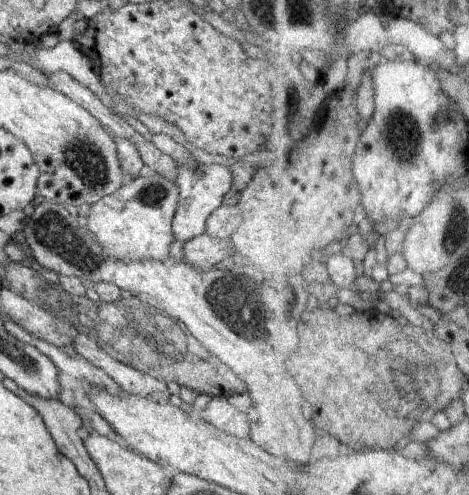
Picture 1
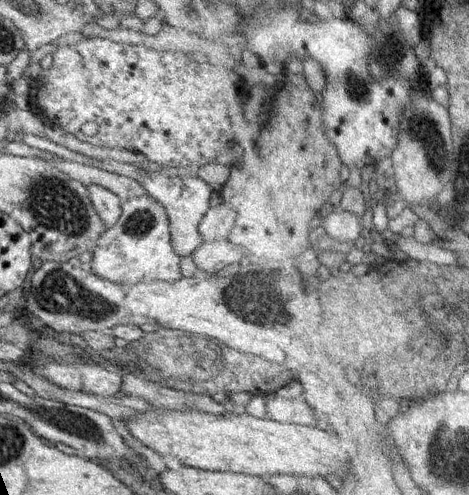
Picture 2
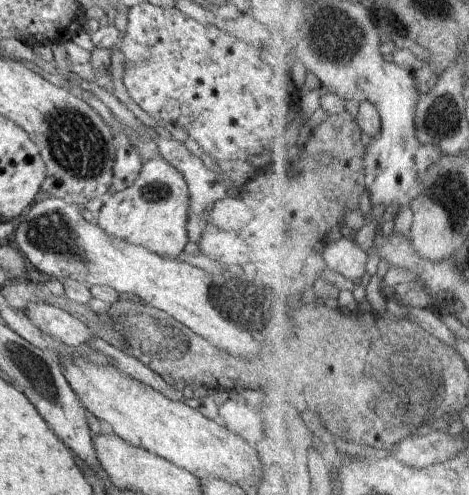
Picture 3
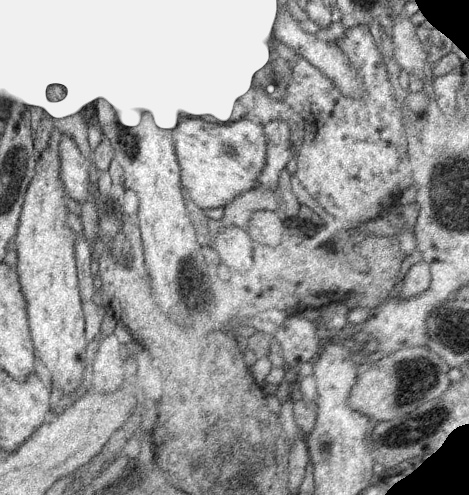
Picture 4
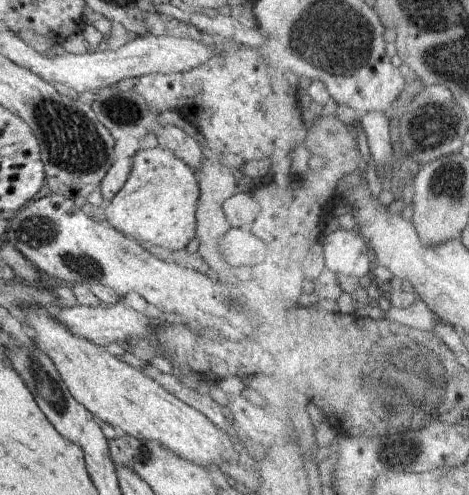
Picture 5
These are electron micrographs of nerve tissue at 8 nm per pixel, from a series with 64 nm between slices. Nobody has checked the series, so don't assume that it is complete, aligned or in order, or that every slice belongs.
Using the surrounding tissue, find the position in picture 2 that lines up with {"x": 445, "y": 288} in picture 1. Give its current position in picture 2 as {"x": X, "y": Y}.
{"x": 447, "y": 217}

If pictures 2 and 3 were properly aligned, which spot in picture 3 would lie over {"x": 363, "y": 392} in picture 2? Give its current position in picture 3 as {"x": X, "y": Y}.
{"x": 309, "y": 426}

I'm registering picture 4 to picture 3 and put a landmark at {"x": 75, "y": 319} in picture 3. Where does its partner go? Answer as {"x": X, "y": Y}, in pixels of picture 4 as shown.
{"x": 80, "y": 167}

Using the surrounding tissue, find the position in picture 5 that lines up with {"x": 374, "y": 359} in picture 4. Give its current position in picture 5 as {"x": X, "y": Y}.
{"x": 409, "y": 207}

